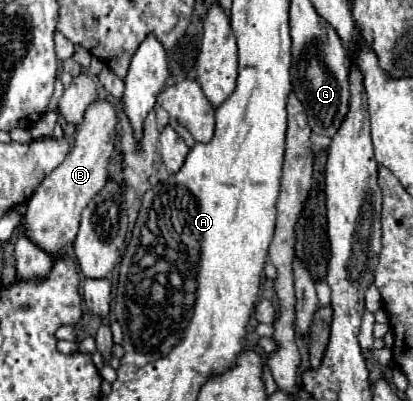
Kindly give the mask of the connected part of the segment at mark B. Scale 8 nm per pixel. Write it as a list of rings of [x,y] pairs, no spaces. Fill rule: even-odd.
[[[97,98],[87,108],[85,118],[75,132],[75,142],[67,158],[49,176],[43,178],[33,196],[27,200],[27,212],[25,212],[27,234],[31,234],[31,238],[35,238],[35,242],[39,242],[39,246],[43,246],[43,250],[47,250],[53,258],[57,258],[57,252],[63,246],[75,240],[83,208],[107,182],[109,158],[115,150],[117,140],[115,126],[117,126],[115,104],[107,98]]]

